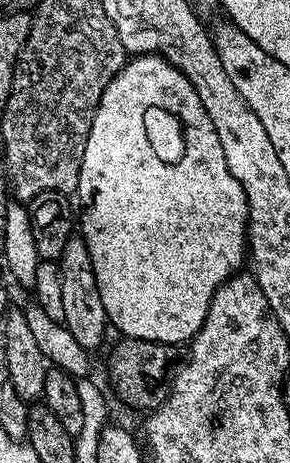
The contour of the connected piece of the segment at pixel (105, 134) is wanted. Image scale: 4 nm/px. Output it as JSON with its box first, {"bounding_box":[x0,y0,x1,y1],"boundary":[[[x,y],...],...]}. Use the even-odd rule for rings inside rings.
{"bounding_box":[77,55,248,346],"boundary":[[[136,55],[128,59],[101,94],[99,105],[91,117],[91,129],[81,158],[77,196],[83,199],[83,213],[80,216],[78,213],[77,228],[83,231],[81,239],[87,248],[87,257],[91,259],[97,294],[101,298],[101,306],[105,306],[108,325],[114,331],[116,328],[123,332],[119,334],[124,337],[179,346],[182,340],[190,341],[203,325],[216,290],[224,284],[219,281],[219,202],[223,204],[225,212],[248,212],[246,192],[237,178],[229,178],[229,174],[219,176],[219,151],[222,149],[221,138],[209,118],[207,107],[203,105],[198,87],[162,55]]]}

